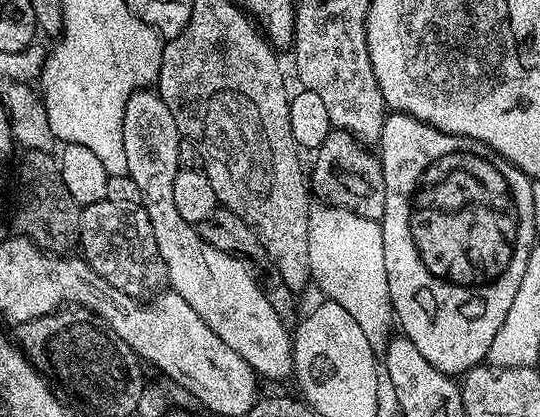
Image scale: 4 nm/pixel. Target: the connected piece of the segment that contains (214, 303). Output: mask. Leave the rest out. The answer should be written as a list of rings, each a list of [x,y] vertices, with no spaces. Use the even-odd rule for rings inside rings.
[[[147,88],[137,90],[128,98],[125,105],[124,120],[122,121],[121,132],[124,139],[124,156],[127,157],[128,175],[135,181],[136,188],[140,190],[140,208],[148,216],[152,233],[155,235],[156,246],[160,256],[165,262],[166,274],[169,289],[175,290],[192,308],[196,308],[196,316],[232,348],[232,352],[240,352],[244,360],[248,360],[254,373],[266,378],[287,378],[294,372],[294,348],[292,345],[291,331],[280,324],[280,316],[276,316],[276,308],[268,304],[266,291],[262,289],[259,279],[253,270],[239,258],[232,257],[228,252],[220,252],[220,248],[212,248],[198,234],[197,225],[180,216],[176,209],[176,200],[173,199],[173,185],[180,169],[178,161],[178,149],[174,142],[180,137],[176,128],[176,120],[172,112],[159,97],[157,91]]]

